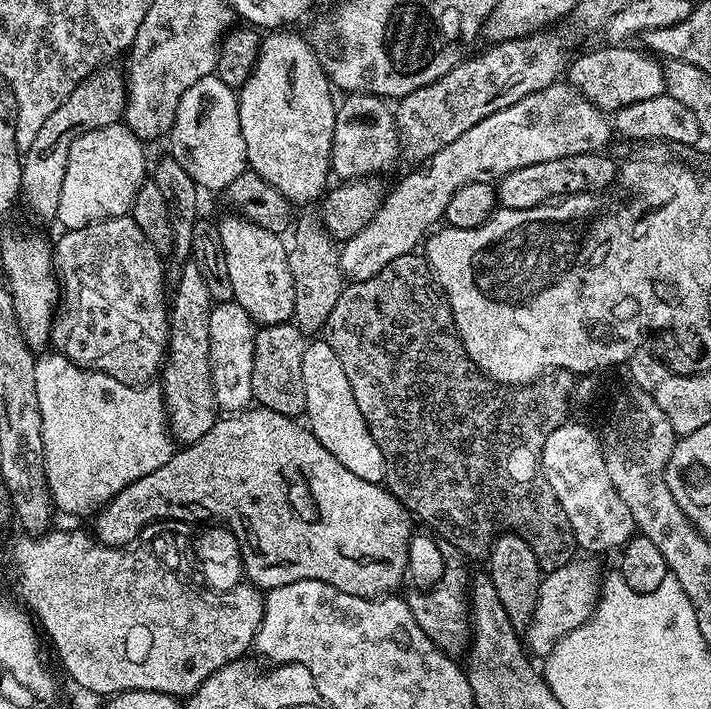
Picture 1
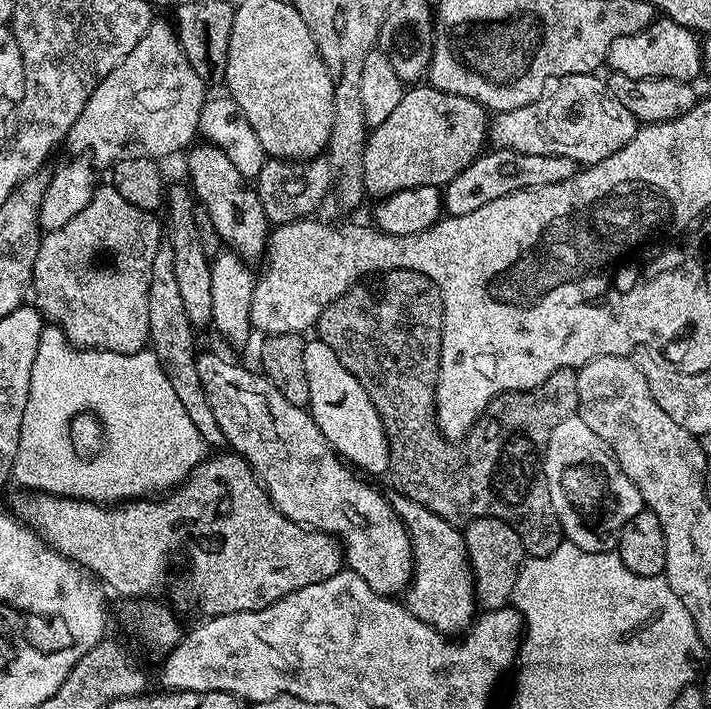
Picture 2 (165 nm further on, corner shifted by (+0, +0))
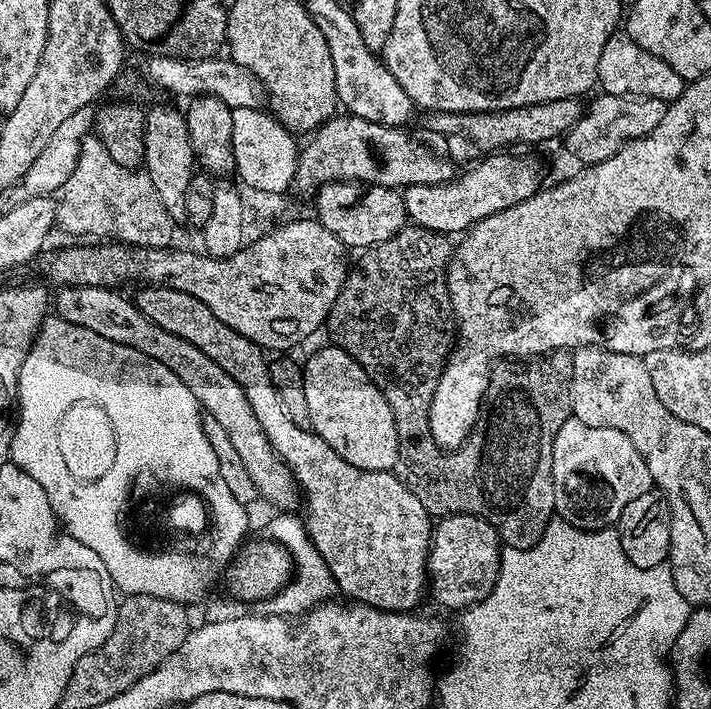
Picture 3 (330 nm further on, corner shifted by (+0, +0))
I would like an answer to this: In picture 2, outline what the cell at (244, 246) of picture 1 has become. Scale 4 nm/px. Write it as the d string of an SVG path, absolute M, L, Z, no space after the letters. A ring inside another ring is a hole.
M200 142L187 149L187 156L189 176L187 179L190 181L190 187L198 203L206 206L206 210L210 210L210 222L214 222L214 230L219 234L221 241L245 262L253 262L252 260L256 259L259 261L268 247L270 225L266 218L266 210L262 210L262 202L258 198L255 187L240 173L238 166L234 166L234 162L226 158L226 154L218 146Z

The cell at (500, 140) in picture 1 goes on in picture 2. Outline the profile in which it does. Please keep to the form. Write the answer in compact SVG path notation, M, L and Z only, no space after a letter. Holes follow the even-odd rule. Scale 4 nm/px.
M587 72L550 80L544 93L534 102L518 106L518 110L495 113L490 120L491 143L496 148L513 148L522 154L554 154L570 158L580 166L610 158L634 138L638 121L598 77Z

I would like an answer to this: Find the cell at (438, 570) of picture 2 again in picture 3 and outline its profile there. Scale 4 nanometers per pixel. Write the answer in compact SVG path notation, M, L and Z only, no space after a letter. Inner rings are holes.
M144 286L137 292L140 293L134 296L134 303L140 307L142 314L146 314L146 318L150 318L150 322L162 326L162 330L170 330L170 334L178 334L178 338L186 338L190 346L198 346L198 350L202 350L206 358L214 358L214 362L218 362L218 366L222 366L222 370L226 370L226 374L230 374L230 378L234 378L234 382L242 386L242 394L246 394L246 399L254 410L254 418L258 418L270 446L274 446L274 450L284 459L284 464L296 480L296 487L302 497L302 508L304 504L304 529L318 554L322 554L322 562L326 562L339 595L383 612L411 613L415 609L412 607L426 596L426 589L430 584L428 550L432 546L434 520L426 506L422 506L422 502L414 498L412 491L400 481L395 471L379 472L350 466L350 462L346 462L342 454L326 446L321 436L302 426L294 426L294 422L290 422L290 414L286 414L286 406L282 406L282 398L278 398L278 390L274 390L268 369L269 361L264 360L265 349L250 342L250 338L238 334L238 330L230 330L226 322L214 318L214 310L210 310L210 306L173 288Z

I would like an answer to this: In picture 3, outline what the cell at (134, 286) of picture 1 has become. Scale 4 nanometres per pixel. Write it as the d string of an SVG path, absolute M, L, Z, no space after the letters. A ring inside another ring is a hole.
M95 134L82 142L78 162L58 193L56 222L59 231L76 236L72 238L111 238L143 248L166 248L173 243L174 221L166 214L147 171L127 168L110 158Z

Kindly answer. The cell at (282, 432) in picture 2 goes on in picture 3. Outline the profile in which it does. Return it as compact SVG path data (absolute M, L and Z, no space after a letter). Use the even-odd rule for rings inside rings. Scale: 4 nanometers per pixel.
M64 286L57 292L60 293L57 296L55 293L54 308L66 322L94 330L94 334L102 334L102 338L110 338L110 342L130 346L154 358L154 362L162 362L166 370L178 374L178 378L182 378L182 386L194 394L201 409L225 428L230 443L236 448L254 481L257 497L261 501L269 500L276 510L292 510L295 504L297 507L298 489L292 472L274 450L274 446L270 446L258 418L254 418L254 410L246 394L242 394L242 386L238 386L238 382L234 382L234 378L230 378L230 374L226 374L226 370L222 370L214 358L206 358L206 354L202 354L198 346L190 346L186 338L178 338L178 334L170 334L170 330L162 330L162 326L150 322L150 318L142 314L136 303L123 296L123 291L98 286Z

